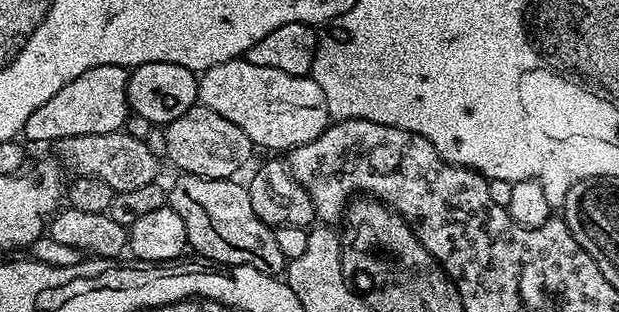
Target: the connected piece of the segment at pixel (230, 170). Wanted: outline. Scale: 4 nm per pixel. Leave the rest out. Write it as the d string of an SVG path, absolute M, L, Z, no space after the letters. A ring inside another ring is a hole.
M195 106L188 114L180 114L176 122L165 125L166 154L165 159L171 160L178 167L179 173L213 180L228 180L237 177L238 171L250 160L250 155L256 152L256 145L250 141L248 134L228 122L228 118L220 118L216 110L208 110Z

